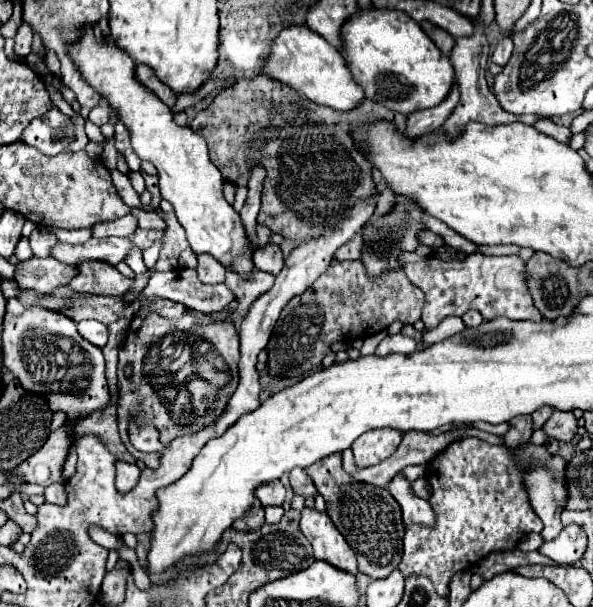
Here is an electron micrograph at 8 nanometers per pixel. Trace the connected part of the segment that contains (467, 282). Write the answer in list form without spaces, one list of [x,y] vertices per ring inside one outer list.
[[[470,253],[466,261],[442,261],[438,257],[430,257],[428,261],[406,263],[404,273],[416,287],[424,291],[426,301],[422,309],[422,321],[426,329],[434,329],[448,315],[460,317],[468,309],[480,311],[486,321],[494,317],[508,317],[512,321],[542,319],[532,303],[524,275],[524,261],[518,255],[486,257],[480,253]]]

